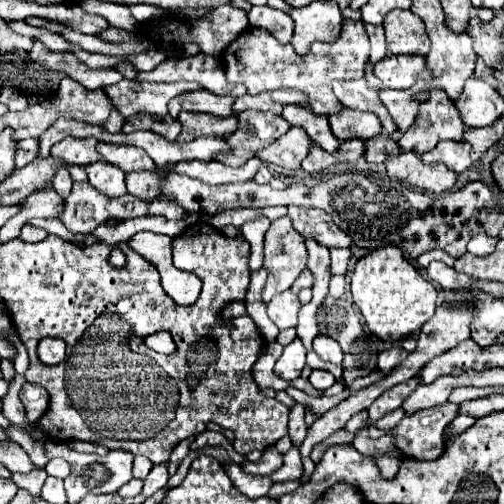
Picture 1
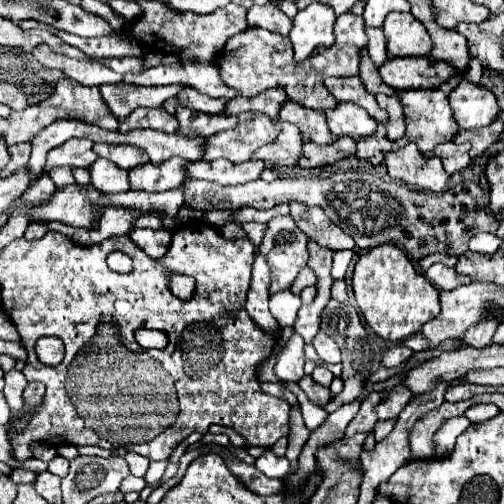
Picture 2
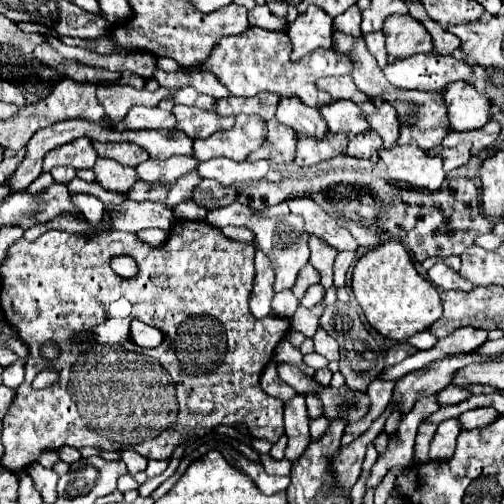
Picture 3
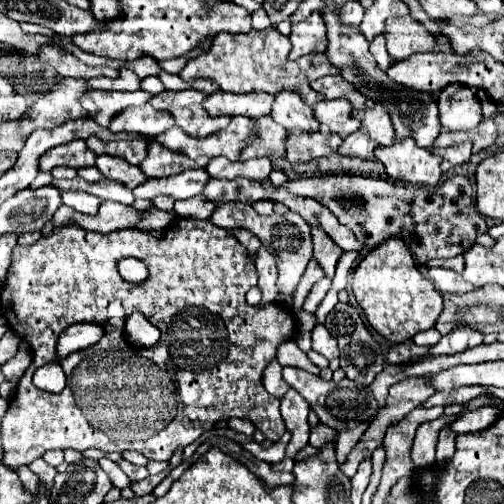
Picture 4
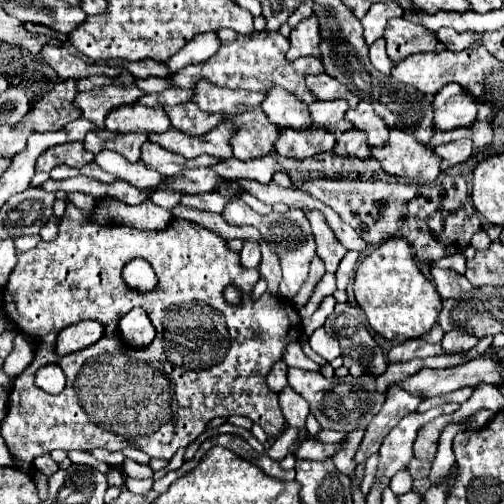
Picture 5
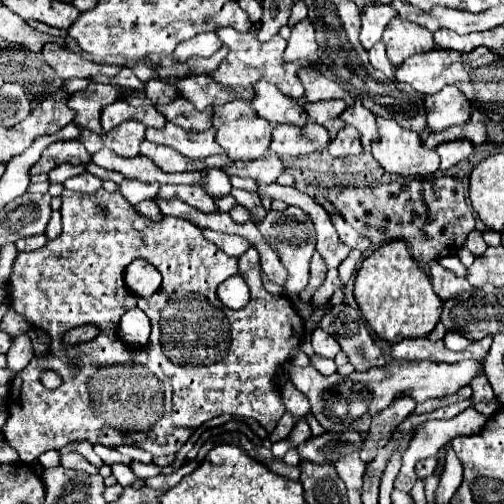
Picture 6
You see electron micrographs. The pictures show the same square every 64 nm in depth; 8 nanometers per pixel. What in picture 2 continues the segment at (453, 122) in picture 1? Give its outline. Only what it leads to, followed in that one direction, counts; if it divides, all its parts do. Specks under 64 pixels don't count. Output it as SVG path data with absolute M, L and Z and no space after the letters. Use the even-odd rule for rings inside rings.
M432 88L432 90L408 90L408 92L400 92L402 104L404 104L404 112L406 112L406 120L408 120L408 128L406 134L396 142L398 146L404 144L416 144L420 148L420 152L430 152L434 150L438 144L452 140L458 134L458 124L452 116L452 108L448 104L448 96L440 90L440 88Z

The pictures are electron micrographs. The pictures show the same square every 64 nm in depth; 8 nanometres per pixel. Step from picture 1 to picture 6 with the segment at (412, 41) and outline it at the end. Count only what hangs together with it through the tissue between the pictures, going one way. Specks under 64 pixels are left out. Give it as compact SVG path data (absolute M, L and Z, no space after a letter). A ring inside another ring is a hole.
M402 18L390 20L390 24L384 30L382 40L386 44L388 60L394 66L400 66L412 54L434 50L434 34Z

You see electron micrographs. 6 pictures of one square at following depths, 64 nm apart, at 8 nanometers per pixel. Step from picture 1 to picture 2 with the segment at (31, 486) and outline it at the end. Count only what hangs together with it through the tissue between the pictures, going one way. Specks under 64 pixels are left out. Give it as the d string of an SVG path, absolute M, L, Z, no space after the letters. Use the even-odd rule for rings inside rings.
M12 470L12 476L10 476L16 484L34 484L36 480L36 472L30 472L30 470Z

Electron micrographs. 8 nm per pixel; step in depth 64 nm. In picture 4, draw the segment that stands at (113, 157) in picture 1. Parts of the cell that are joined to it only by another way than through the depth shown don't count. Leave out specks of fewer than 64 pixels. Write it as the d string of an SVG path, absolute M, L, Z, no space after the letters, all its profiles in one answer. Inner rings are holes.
M90 136L86 140L88 148L94 150L98 156L100 154L110 154L110 156L118 156L134 166L138 166L146 154L148 154L148 144L146 140L138 138L138 140L112 140L112 142L102 142L100 138L96 136Z

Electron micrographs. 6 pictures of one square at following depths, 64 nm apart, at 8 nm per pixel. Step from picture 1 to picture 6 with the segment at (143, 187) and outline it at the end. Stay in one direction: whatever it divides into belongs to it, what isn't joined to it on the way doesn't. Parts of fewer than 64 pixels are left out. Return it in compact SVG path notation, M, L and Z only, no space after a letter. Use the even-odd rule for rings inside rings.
M148 140L142 142L140 154L148 156L164 172L194 172L194 170L210 168L206 160L190 160L186 156L180 156L180 152L172 152L172 148L168 146L152 144Z

